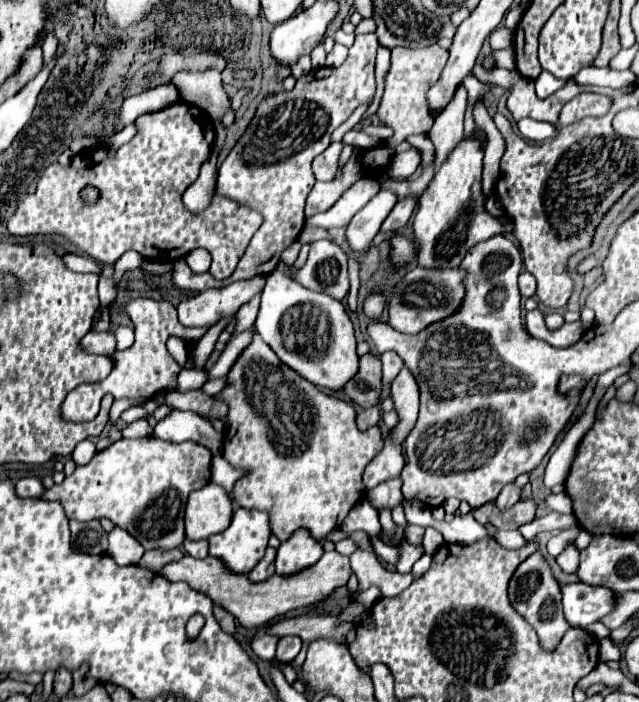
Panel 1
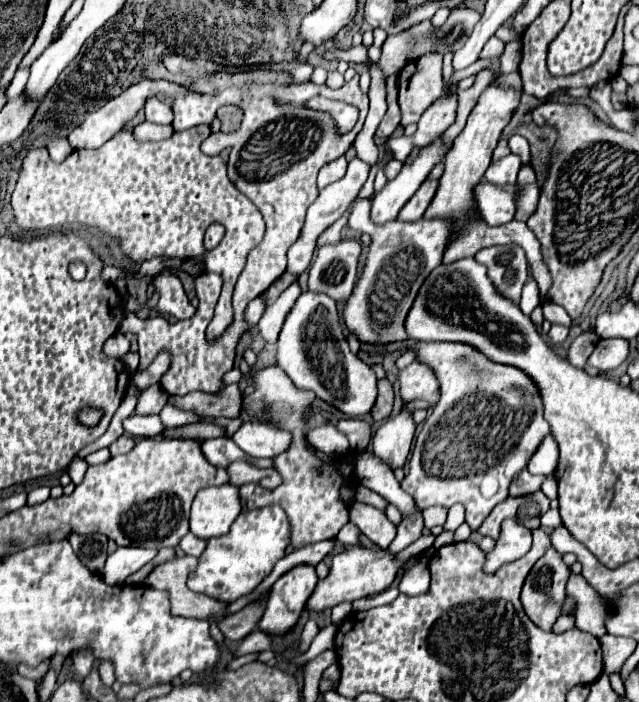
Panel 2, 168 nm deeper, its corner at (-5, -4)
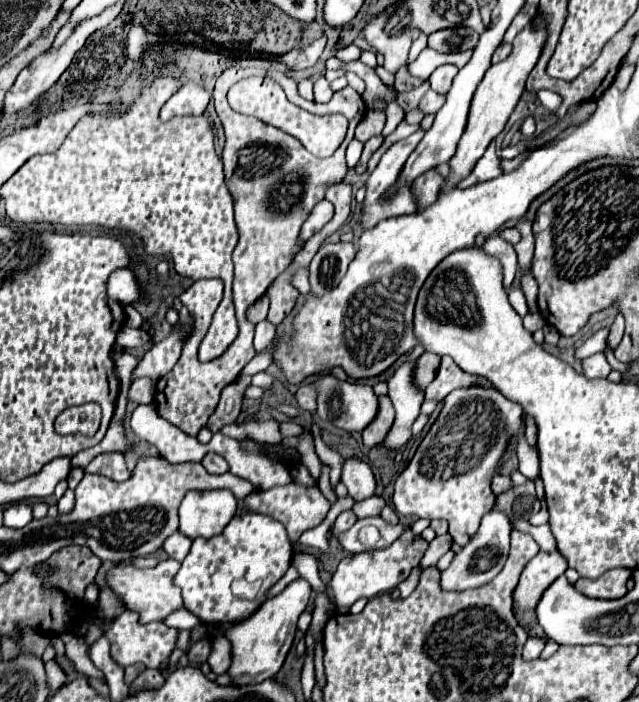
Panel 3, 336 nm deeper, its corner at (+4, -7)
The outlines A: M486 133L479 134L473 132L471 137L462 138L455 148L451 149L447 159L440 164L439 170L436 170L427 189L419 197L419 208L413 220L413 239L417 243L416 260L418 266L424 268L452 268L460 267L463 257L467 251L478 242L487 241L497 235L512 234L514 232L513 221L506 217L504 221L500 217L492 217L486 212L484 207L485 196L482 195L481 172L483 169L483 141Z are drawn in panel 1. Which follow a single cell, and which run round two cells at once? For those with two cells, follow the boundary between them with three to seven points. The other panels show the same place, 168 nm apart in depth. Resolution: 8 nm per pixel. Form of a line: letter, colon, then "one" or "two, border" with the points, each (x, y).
A: one

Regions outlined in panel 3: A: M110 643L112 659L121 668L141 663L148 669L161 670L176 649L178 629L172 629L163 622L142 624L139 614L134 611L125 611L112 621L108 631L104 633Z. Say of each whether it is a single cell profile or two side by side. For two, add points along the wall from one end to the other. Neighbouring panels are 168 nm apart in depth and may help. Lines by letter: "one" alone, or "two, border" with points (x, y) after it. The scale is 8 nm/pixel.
A: one

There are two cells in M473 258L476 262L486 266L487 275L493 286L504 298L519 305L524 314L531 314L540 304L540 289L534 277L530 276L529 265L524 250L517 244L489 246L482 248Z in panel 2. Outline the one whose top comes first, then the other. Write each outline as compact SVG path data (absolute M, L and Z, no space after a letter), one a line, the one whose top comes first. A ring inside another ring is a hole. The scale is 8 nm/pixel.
M517 244L489 246L479 250L473 258L486 266L488 278L498 293L520 305L524 284L530 276L523 249Z
M527 277L527 282L524 284L519 308L524 314L531 314L536 307L541 306L540 304L540 289L538 283L534 277Z

